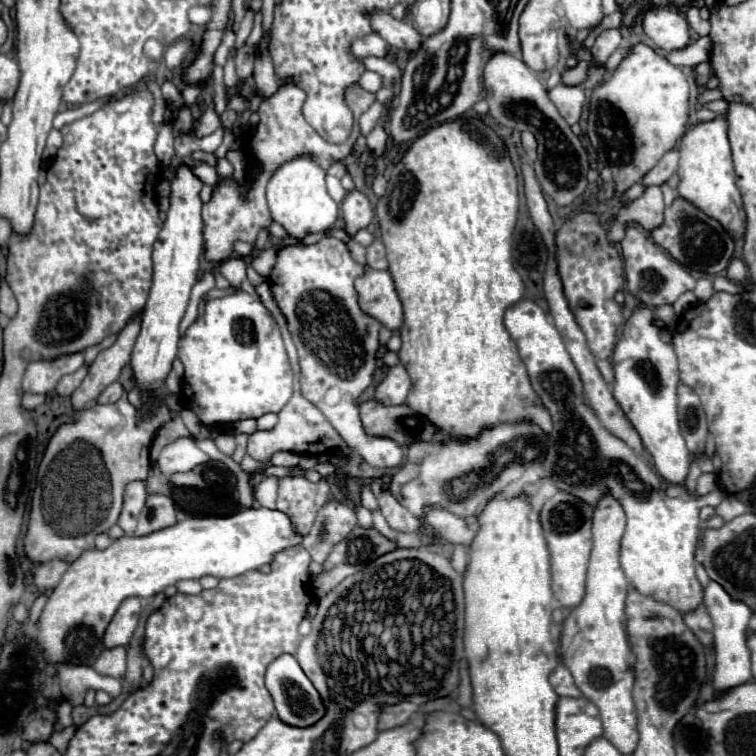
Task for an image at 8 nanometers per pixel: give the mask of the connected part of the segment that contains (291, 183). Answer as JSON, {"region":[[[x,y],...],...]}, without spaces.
{"region":[[[297,157],[293,161],[287,161],[273,173],[267,185],[267,203],[271,219],[297,239],[331,229],[339,215],[339,205],[327,193],[325,169],[321,169],[321,165],[317,165],[317,161],[309,157]]]}

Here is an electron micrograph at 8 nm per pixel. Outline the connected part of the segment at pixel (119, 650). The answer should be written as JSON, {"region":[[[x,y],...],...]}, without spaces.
{"region":[[[115,647],[115,649],[103,649],[103,653],[97,657],[93,663],[93,669],[99,675],[109,675],[121,679],[125,675],[125,647]]]}

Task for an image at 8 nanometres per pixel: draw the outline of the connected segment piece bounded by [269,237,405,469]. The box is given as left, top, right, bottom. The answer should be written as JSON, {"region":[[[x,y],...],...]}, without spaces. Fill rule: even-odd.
{"region":[[[323,237],[315,245],[279,249],[269,285],[297,347],[303,397],[321,409],[343,441],[369,465],[391,469],[403,463],[403,447],[389,437],[365,433],[359,417],[357,399],[373,383],[375,353],[383,327],[357,303],[355,279],[363,273],[365,267],[351,257],[341,239]]]}

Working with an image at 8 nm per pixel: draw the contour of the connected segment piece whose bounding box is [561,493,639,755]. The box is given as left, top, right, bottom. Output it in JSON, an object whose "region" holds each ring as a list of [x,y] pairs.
{"region":[[[603,495],[593,513],[593,551],[589,559],[587,569],[587,593],[583,593],[583,603],[579,603],[565,619],[563,631],[561,631],[561,661],[571,671],[575,685],[581,689],[581,693],[593,701],[601,713],[603,721],[603,737],[611,741],[623,755],[631,755],[639,741],[637,731],[637,713],[631,699],[633,693],[633,651],[629,649],[629,639],[625,633],[625,597],[629,593],[629,581],[621,571],[619,565],[619,549],[621,549],[621,537],[625,533],[625,511],[621,503],[613,495]]]}

